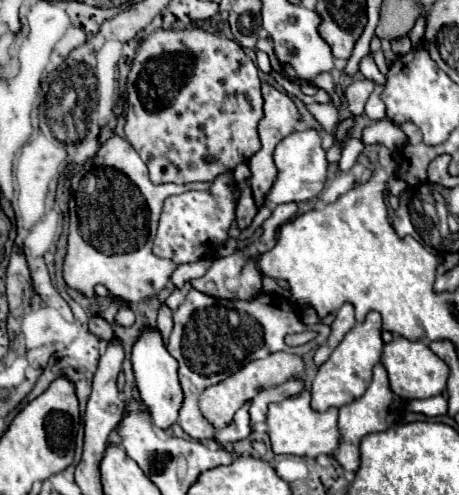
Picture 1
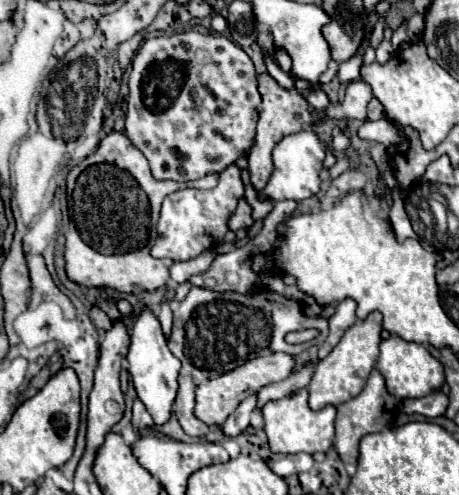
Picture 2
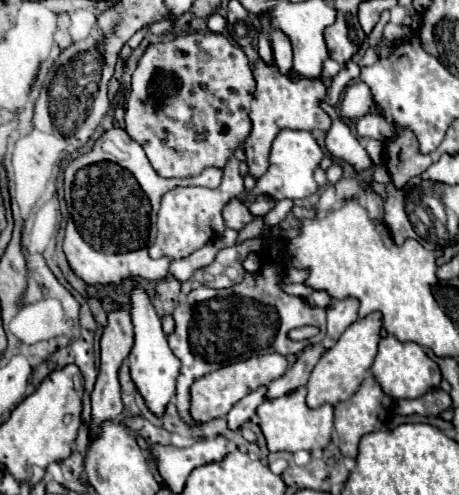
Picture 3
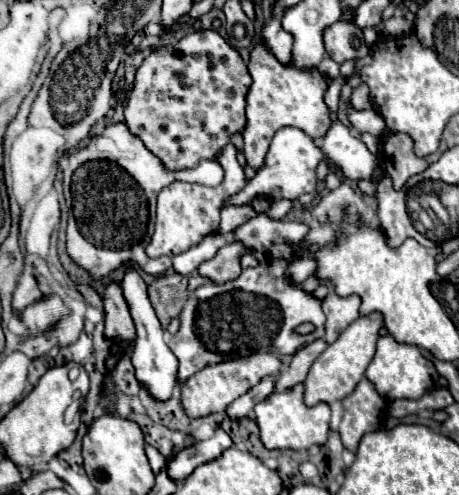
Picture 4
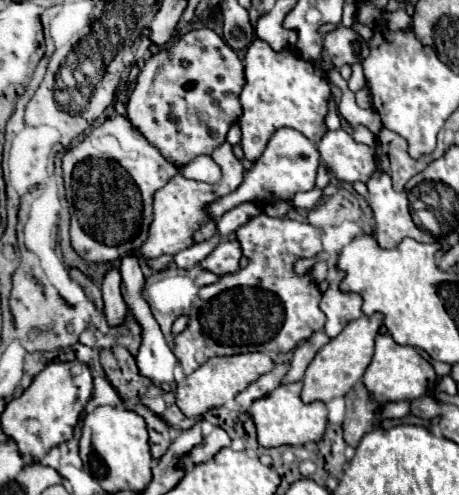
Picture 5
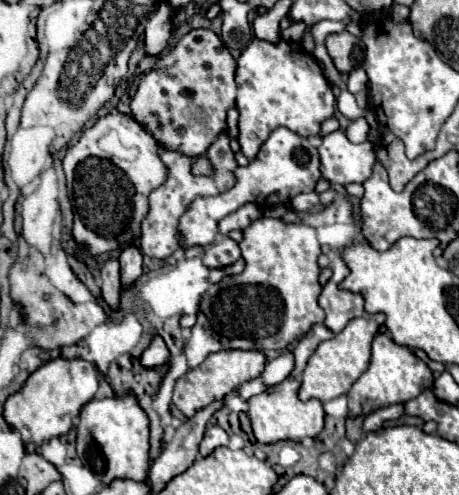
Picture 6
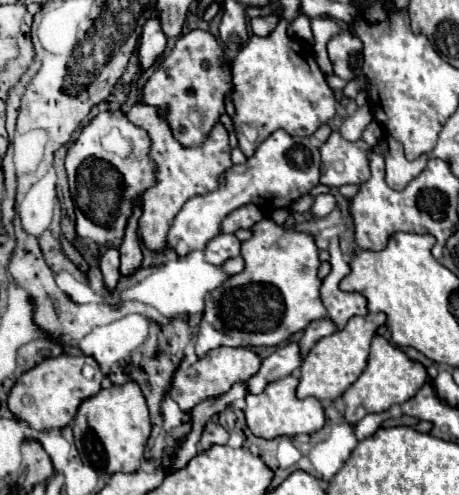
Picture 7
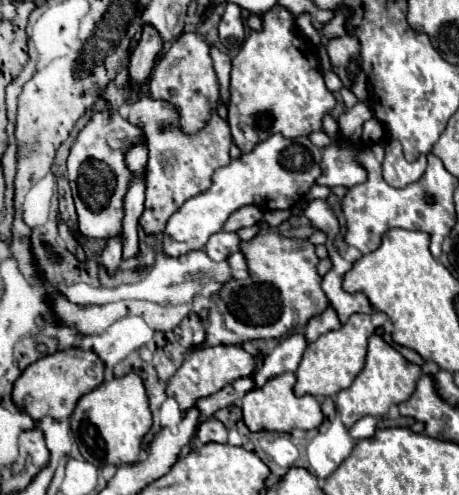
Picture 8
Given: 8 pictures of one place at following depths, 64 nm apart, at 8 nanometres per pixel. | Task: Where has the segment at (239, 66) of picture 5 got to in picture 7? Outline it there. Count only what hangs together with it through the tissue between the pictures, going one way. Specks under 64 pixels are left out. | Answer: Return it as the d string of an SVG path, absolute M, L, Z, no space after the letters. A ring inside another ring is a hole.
M192 30L178 38L168 56L146 80L140 102L158 108L160 116L170 124L172 136L184 148L202 146L220 116L224 114L224 98L232 94L230 66L224 66L226 54L218 40L206 30Z

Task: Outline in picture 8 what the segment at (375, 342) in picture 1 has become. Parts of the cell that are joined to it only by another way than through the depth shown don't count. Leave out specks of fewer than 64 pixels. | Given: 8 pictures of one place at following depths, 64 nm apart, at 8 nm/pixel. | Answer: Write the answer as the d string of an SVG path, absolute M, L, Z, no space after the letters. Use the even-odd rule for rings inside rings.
M374 312L374 314L352 314L344 326L340 326L334 332L328 332L320 336L316 342L312 342L304 356L302 362L296 370L296 386L294 392L296 396L312 394L312 396L336 396L340 390L348 388L354 378L360 374L364 368L366 360L366 348L368 348L368 338L376 332L386 322L386 314Z

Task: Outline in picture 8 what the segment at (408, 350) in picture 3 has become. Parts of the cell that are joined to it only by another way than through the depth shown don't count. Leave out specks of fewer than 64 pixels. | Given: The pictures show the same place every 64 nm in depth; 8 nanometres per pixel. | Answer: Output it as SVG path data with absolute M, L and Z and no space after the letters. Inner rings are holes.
M378 334L370 338L368 344L368 356L366 356L366 366L364 370L356 376L350 388L342 390L336 396L336 408L342 416L342 422L346 428L350 428L354 422L364 418L366 414L370 416L386 416L388 408L392 404L402 404L412 396L416 390L416 382L422 376L422 368L416 364L410 364L396 348L392 348L388 342L384 342Z

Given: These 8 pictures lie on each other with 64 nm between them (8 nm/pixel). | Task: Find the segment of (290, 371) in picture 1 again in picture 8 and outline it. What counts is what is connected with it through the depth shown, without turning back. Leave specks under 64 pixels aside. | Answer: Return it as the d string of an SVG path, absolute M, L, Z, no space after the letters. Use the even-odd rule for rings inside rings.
M212 346L212 348L198 348L192 352L190 358L178 368L176 376L168 382L168 396L172 396L180 410L192 408L200 398L206 398L210 394L216 394L224 386L232 384L238 378L246 378L254 372L256 368L256 358L248 354L242 346Z

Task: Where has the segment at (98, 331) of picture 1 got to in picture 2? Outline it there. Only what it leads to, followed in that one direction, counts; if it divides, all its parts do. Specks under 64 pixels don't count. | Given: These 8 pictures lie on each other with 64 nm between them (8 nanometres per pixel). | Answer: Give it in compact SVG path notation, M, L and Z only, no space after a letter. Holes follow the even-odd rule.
M96 306L90 310L90 320L92 320L92 324L94 324L98 330L104 330L104 332L106 332L106 330L112 328L112 320L110 320L100 308L96 308Z

